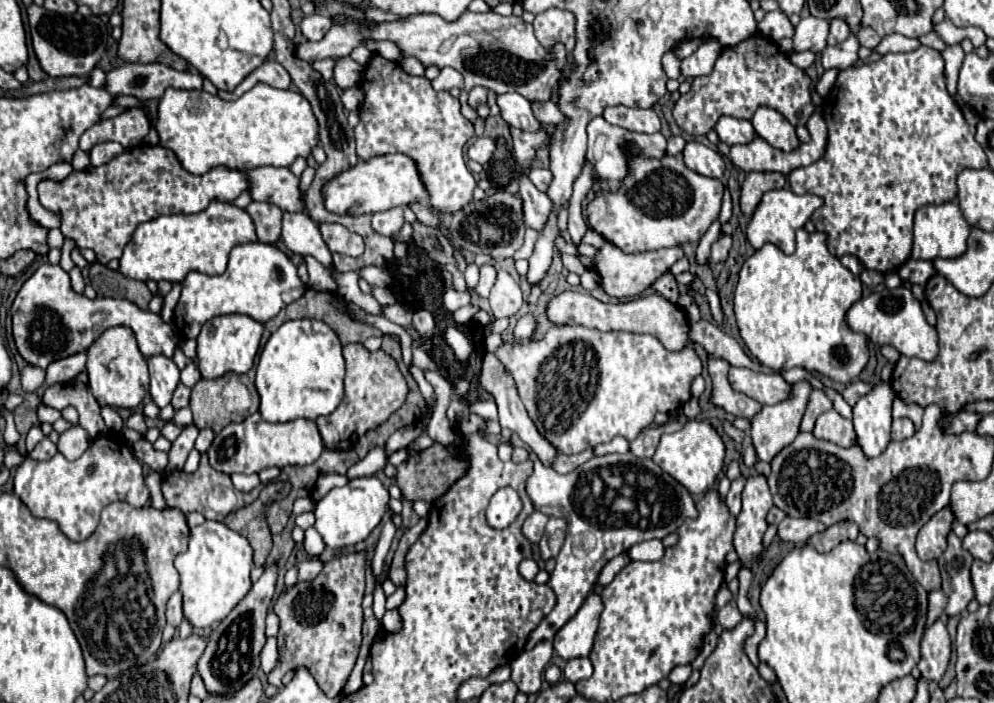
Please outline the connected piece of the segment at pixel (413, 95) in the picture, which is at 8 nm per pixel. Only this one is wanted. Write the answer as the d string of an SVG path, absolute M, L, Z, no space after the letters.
M373 54L371 60L367 62L365 74L361 80L361 90L365 94L365 100L359 110L361 120L355 126L357 156L363 160L369 160L369 158L391 154L391 152L403 152L403 154L415 158L415 162L419 162L419 174L423 178L427 190L431 190L431 194L429 194L431 206L439 208L441 212L455 212L455 210L463 208L467 202L471 202L473 190L477 184L475 184L473 174L467 170L467 164L463 158L463 146L475 136L475 132L473 132L473 124L461 114L459 100L453 98L449 92L433 90L431 80L427 80L425 76L421 76L421 78L409 76L401 68L401 64L387 60L379 54Z

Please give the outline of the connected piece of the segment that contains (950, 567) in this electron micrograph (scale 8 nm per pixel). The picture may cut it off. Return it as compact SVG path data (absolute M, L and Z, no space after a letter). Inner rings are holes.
M951 532L949 546L941 558L941 572L943 572L943 590L949 598L945 614L955 616L961 614L967 604L973 600L975 590L971 582L971 564L973 556L961 546L961 540Z

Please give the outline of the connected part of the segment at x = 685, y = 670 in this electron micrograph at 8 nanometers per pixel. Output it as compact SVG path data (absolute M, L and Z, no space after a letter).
M683 664L683 666L675 666L675 668L671 670L671 674L669 674L669 680L671 680L673 684L683 684L683 682L687 682L687 680L689 680L691 672L693 672L691 664Z

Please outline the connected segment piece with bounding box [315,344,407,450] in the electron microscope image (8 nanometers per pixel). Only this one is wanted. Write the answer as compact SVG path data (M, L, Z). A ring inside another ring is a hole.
M347 344L343 346L343 358L347 362L345 396L335 412L327 416L319 416L315 420L323 444L331 450L353 448L359 436L387 422L387 418L405 402L407 396L407 384L397 368L397 362L383 350L369 352L363 348L363 344Z

